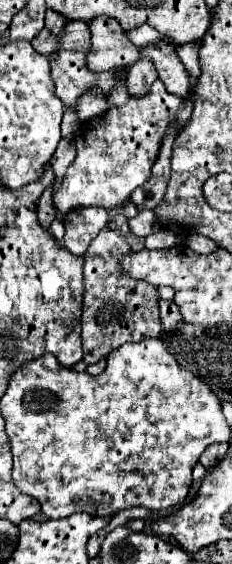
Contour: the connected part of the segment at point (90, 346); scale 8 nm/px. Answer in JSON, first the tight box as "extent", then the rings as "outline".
{"extent":[81,227,163,365],"outline":[[[113,227],[103,229],[97,235],[97,239],[93,239],[93,243],[85,253],[85,267],[83,267],[85,301],[83,301],[81,337],[83,337],[83,353],[85,353],[83,361],[87,365],[93,365],[99,359],[107,357],[123,343],[159,337],[163,333],[157,287],[137,279],[123,279],[125,273],[121,271],[119,261],[129,253],[131,253],[131,245]]]}

